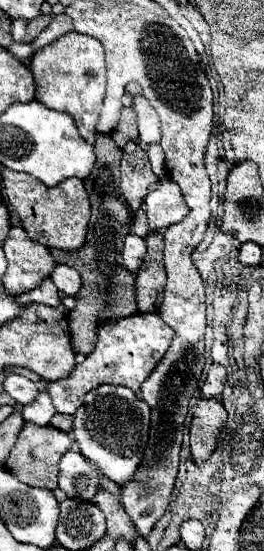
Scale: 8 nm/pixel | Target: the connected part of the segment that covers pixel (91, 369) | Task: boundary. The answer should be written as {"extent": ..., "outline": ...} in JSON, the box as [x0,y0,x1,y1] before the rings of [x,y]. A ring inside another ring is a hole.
{"extent":[49,314,173,414],"outline":[[[135,314],[129,318],[121,318],[117,322],[101,326],[97,334],[97,346],[95,350],[85,358],[85,362],[77,364],[75,370],[63,378],[49,382],[49,394],[51,400],[61,414],[75,414],[77,408],[83,402],[83,396],[101,386],[101,384],[117,384],[117,386],[127,386],[133,392],[139,392],[143,380],[155,370],[155,366],[161,362],[165,356],[169,342],[173,338],[173,330],[165,326],[159,314]]]}

